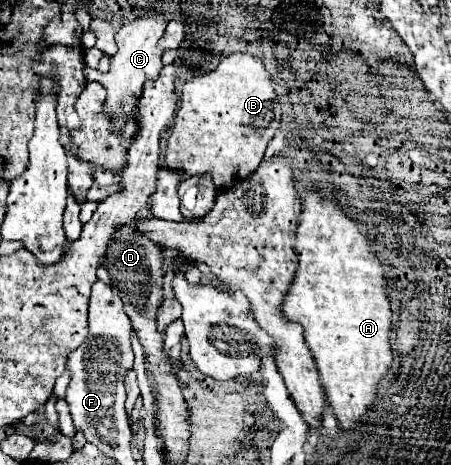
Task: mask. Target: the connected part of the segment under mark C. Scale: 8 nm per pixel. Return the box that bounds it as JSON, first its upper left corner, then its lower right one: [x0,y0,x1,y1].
[84,16,166,134]

